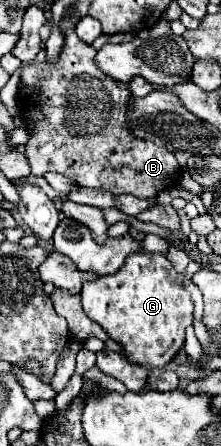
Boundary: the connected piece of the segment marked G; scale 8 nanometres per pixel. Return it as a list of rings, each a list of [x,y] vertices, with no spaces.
[[[136,252],[126,258],[124,266],[110,276],[100,276],[82,286],[82,306],[88,318],[98,322],[108,336],[122,346],[128,362],[144,368],[168,366],[184,346],[184,330],[192,324],[192,298],[180,286],[178,274],[164,254]]]

